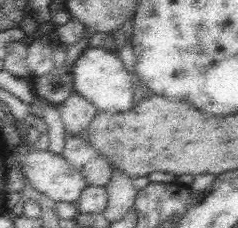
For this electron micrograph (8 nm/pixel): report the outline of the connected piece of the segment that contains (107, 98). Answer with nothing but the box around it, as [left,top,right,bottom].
[70,46,135,113]

